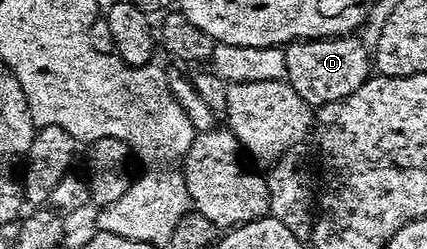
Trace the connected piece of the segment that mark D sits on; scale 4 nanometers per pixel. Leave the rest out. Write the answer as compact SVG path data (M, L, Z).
M359 36L341 38L308 38L292 42L284 49L285 81L294 88L297 96L312 108L338 104L349 97L373 74L373 58Z

